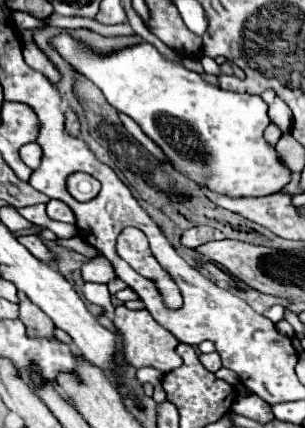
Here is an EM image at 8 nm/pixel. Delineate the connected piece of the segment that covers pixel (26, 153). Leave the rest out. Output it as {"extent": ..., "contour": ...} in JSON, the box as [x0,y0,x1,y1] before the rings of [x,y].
{"extent":[19,143,41,165],"contour":[[[27,143],[27,145],[23,145],[23,149],[19,153],[21,153],[21,159],[25,161],[25,165],[39,165],[39,159],[41,159],[39,143]]]}

